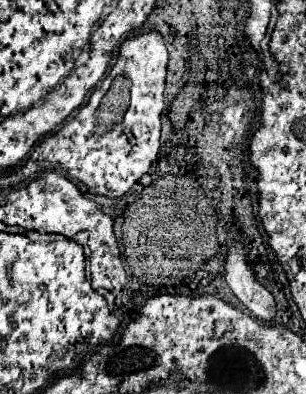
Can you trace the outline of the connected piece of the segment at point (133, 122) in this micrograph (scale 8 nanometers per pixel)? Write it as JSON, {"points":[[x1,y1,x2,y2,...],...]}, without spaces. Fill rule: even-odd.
{"points":[[159,32,123,40,117,62,87,104,61,130,41,142,43,160,57,162,57,168,73,168,73,178,83,182,93,196,123,196,149,170,159,152,167,60,167,46]]}

